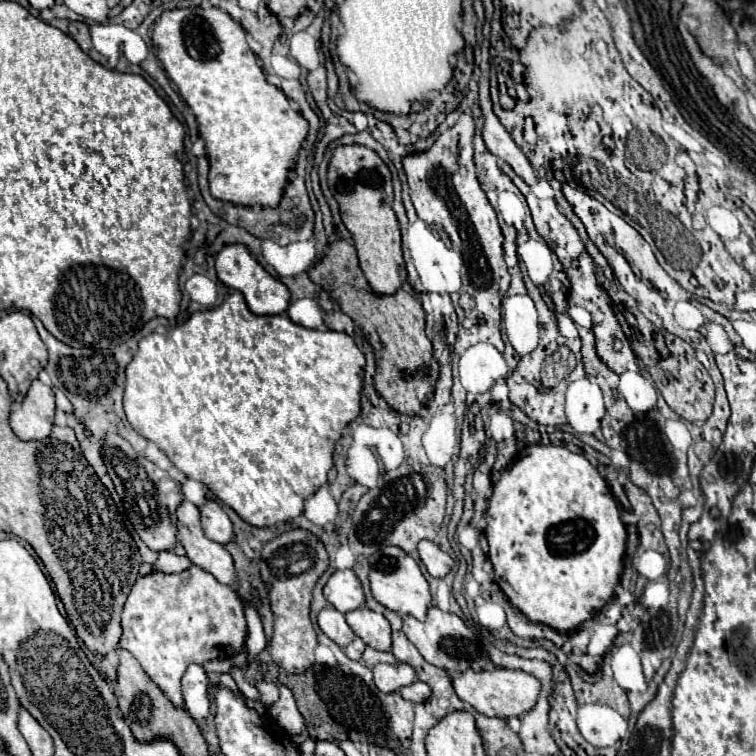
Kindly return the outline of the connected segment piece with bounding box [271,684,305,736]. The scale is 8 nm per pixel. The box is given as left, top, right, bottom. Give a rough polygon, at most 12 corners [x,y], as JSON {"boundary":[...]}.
{"boundary":[[283,684],[271,716],[287,734],[297,736],[305,726],[293,692]]}

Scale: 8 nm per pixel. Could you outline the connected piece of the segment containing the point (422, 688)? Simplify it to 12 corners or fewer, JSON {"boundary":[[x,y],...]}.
{"boundary":[[425,682],[401,688],[399,694],[409,702],[427,702],[431,688]]}

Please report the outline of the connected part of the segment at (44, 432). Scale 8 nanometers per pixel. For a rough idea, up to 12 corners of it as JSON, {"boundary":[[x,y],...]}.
{"boundary":[[33,380],[9,414],[23,440],[49,436],[55,416],[51,386]]}

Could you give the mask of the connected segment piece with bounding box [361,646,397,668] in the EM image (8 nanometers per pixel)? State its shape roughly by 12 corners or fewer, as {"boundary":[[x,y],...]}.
{"boundary":[[365,648],[361,662],[373,668],[381,662],[395,664],[391,652]]}

